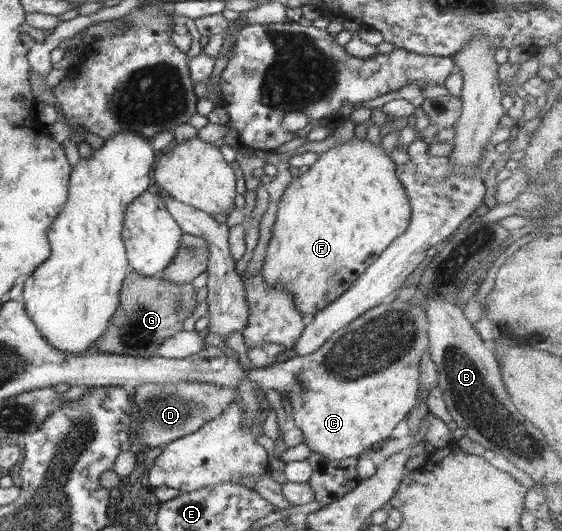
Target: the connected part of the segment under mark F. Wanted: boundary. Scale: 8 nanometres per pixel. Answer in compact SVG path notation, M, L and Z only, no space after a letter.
M354 134L353 138L347 143L335 146L335 148L329 149L326 153L320 154L317 162L309 167L305 174L300 174L292 180L281 196L279 204L277 204L277 218L273 224L273 236L269 240L269 248L267 248L265 261L260 272L262 279L268 282L268 286L288 290L292 294L295 308L303 315L317 314L317 312L329 306L336 298L339 298L346 290L349 290L349 287L367 270L367 266L373 264L377 257L407 230L411 207L406 190L401 185L399 178L397 178L397 168L399 166L385 153L381 144L379 146L372 144L367 140L367 136L359 139Z

